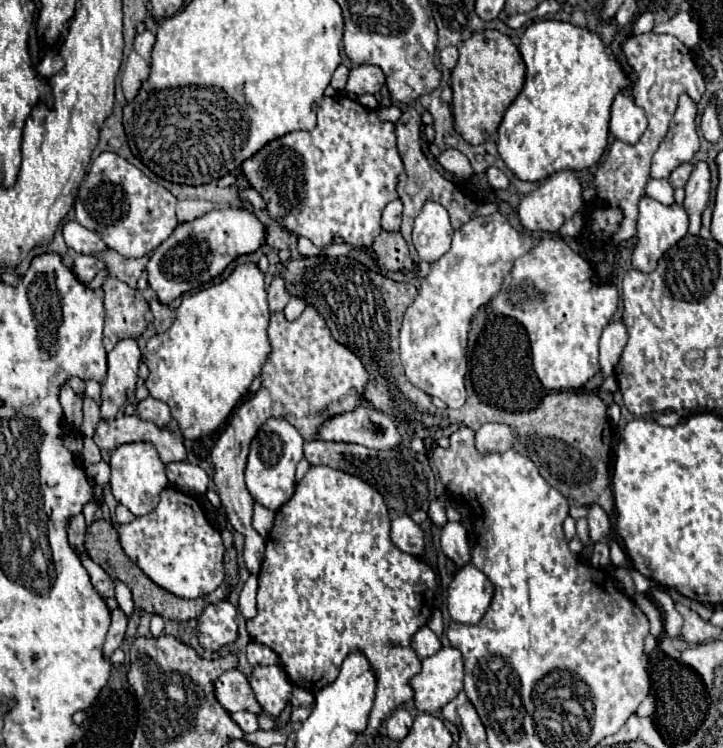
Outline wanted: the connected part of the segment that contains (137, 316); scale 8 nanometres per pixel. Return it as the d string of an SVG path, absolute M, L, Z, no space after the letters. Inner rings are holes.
M104 277L104 347L112 351L120 339L138 339L148 327L146 315L150 311L148 301L138 289L126 283Z

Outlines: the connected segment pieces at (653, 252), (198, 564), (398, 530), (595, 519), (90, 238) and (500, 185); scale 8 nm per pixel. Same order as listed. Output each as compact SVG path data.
M644 195L638 203L638 223L636 223L636 249L632 253L632 265L640 271L652 271L658 263L658 259L676 245L686 233L688 233L688 211L674 203L674 205L662 205L660 201Z
M174 487L160 495L160 503L144 517L118 527L124 553L158 587L182 599L198 599L212 593L224 579L224 545L220 533L206 521L198 501Z
M402 515L398 519L392 521L392 531L390 537L394 541L394 545L404 551L410 553L414 557L424 555L426 551L426 543L424 543L424 531L420 529L420 525L416 525L408 515Z
M588 505L588 529L592 543L608 543L612 539L612 527L608 515L600 505Z
M68 221L62 229L64 233L64 241L70 249L74 249L76 253L82 255L100 255L104 253L108 247L106 243L100 239L100 235L96 235L94 231L88 231L86 227L82 227L76 221Z
M490 167L486 171L486 175L488 175L488 183L490 183L492 189L506 189L508 187L508 179L506 179L506 175L500 169Z

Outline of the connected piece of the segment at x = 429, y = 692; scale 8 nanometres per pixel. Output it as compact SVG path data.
M442 647L422 661L422 671L412 679L418 711L434 713L456 699L464 689L464 659L454 647Z

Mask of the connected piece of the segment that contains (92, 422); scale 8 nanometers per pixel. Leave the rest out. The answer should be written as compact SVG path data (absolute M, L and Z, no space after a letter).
M84 397L84 421L82 421L82 433L90 435L94 433L96 425L100 421L100 407L90 397Z

